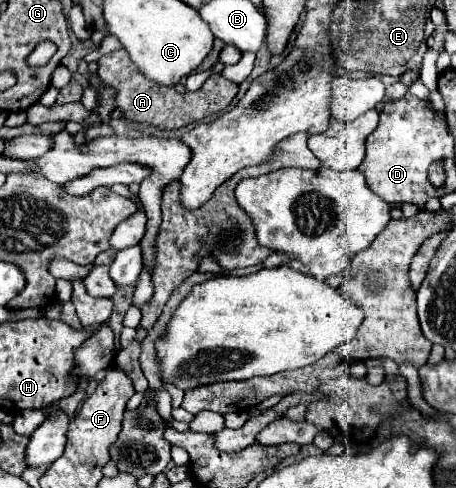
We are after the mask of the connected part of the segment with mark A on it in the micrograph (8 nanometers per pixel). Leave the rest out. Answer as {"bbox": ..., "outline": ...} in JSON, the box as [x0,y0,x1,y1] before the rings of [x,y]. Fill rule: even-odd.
{"bbox":[99,55,237,129],"outline":[[[105,55],[99,59],[99,79],[105,87],[113,87],[115,89],[115,103],[117,103],[117,111],[123,113],[123,121],[131,121],[131,123],[145,123],[145,125],[153,125],[157,129],[179,129],[197,121],[203,121],[207,117],[213,117],[221,111],[225,111],[233,97],[237,95],[237,89],[233,81],[225,79],[221,73],[215,73],[207,79],[207,83],[193,93],[179,93],[175,89],[169,87],[161,87],[155,85],[153,81],[149,81],[145,75],[139,73],[139,69],[129,61],[129,55]]]}

